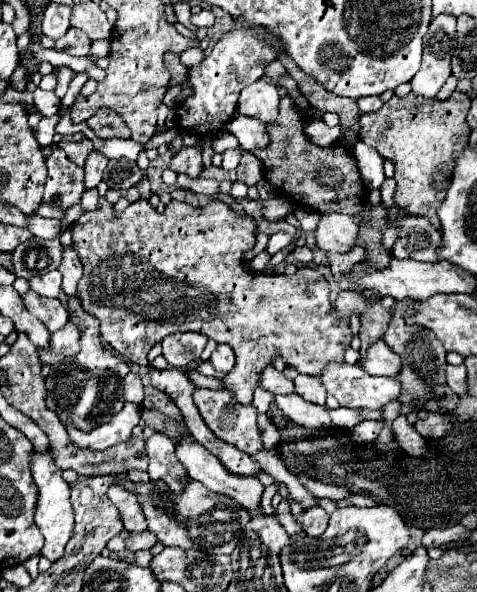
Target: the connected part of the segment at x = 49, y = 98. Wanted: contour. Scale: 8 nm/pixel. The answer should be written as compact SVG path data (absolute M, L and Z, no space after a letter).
M36 88L34 90L34 108L42 116L54 116L60 110L60 100L56 98L54 92L44 92L44 90Z

